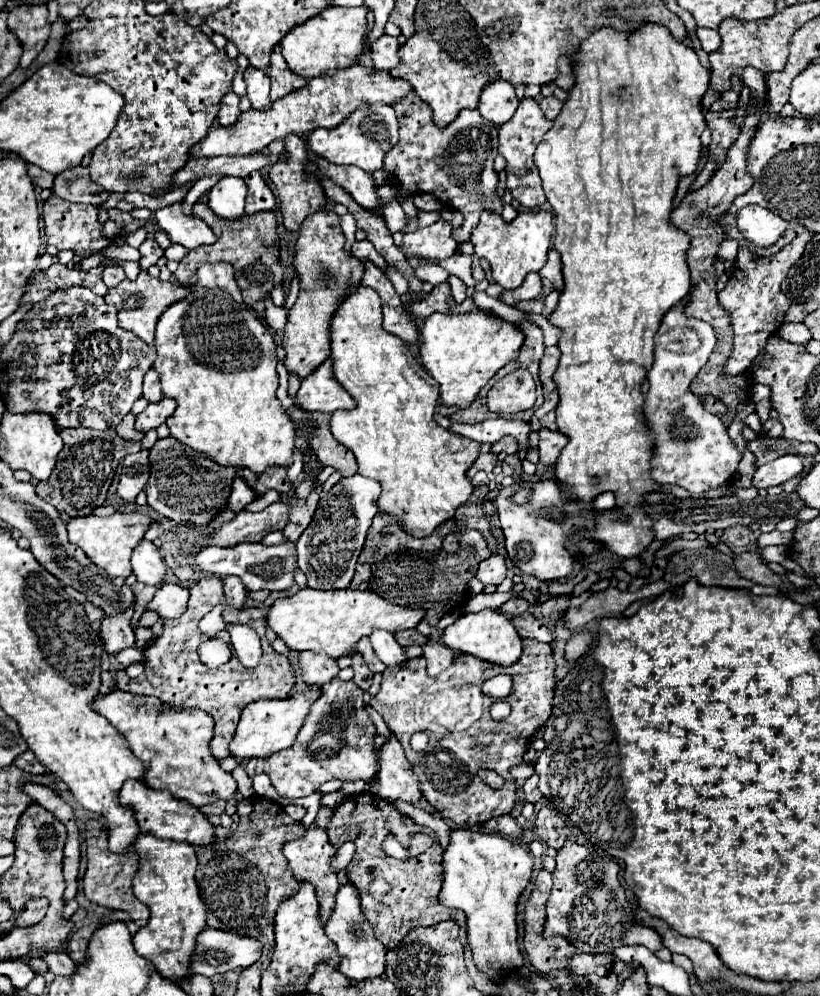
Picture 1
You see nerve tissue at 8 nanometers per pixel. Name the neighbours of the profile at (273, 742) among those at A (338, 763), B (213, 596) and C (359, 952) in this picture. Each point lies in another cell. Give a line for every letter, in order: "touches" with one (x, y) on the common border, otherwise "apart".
A: touches (299, 728)
B: touches (245, 707)
C: apart

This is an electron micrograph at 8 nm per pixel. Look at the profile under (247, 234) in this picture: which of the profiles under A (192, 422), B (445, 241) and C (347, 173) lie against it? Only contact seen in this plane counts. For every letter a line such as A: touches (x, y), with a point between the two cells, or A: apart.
A: touches (234, 278)
B: apart
C: apart

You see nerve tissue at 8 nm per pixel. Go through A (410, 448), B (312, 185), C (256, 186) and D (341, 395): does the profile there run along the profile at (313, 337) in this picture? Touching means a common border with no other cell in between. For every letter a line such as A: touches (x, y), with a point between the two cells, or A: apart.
A: touches (332, 317)
B: touches (307, 217)
C: apart
D: touches (314, 369)

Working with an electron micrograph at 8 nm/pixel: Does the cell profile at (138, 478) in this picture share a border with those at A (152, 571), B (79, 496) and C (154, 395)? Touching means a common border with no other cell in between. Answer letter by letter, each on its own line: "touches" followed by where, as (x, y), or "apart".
A: apart
B: touches (129, 454)
C: apart

